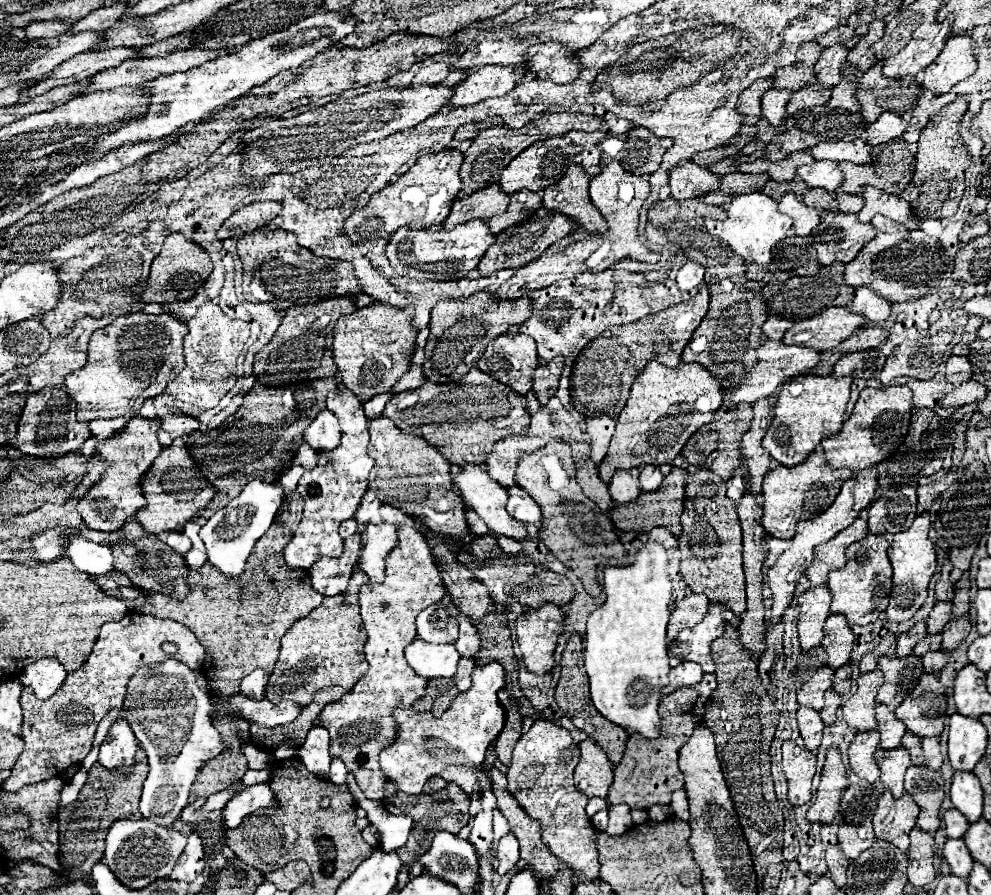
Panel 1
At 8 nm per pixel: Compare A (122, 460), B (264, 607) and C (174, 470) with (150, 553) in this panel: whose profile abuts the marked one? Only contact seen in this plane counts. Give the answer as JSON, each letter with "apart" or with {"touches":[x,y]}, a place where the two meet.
{"A":{"touches":[123,523]},"B":{"touches":[168,594]},"C":{"touches":[142,528]}}

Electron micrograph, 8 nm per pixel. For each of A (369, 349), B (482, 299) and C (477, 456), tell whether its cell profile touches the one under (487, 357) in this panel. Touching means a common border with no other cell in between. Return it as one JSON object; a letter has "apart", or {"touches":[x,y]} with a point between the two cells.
{"A":"apart","B":{"touches":[487,345]},"C":{"touches":[499,381]}}

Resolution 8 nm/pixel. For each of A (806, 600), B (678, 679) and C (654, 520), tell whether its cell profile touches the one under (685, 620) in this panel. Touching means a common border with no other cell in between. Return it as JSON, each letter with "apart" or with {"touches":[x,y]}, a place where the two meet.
{"A":"apart","B":"apart","C":"apart"}

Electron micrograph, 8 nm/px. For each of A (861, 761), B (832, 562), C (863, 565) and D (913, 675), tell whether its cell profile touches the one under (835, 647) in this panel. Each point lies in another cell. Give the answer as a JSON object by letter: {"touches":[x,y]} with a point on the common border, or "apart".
{"A":"apart","B":"apart","C":{"touches":[843,616]},"D":"apart"}

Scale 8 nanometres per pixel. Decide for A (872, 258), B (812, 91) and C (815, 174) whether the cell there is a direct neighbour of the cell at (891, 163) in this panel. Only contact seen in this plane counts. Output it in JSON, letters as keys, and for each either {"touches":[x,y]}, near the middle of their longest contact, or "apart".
{"A":"apart","B":"apart","C":{"touches":[842,175]}}

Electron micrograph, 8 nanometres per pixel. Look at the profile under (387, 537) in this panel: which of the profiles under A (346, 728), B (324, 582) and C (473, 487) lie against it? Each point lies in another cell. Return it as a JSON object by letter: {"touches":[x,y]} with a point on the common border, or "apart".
{"A":{"touches":[384,559]},"B":{"touches":[358,555]},"C":"apart"}

